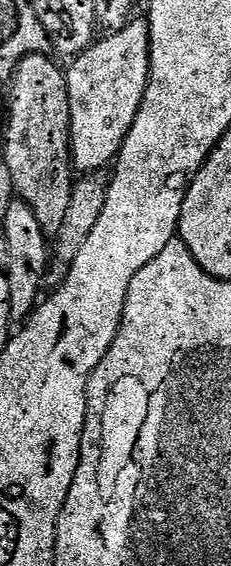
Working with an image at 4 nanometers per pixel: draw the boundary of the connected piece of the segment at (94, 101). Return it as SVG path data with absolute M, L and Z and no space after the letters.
M130 19L109 38L91 44L86 51L74 57L66 71L68 82L70 155L74 169L81 174L93 173L106 169L116 156L138 116L139 106L146 94L150 74L150 32L146 19Z

